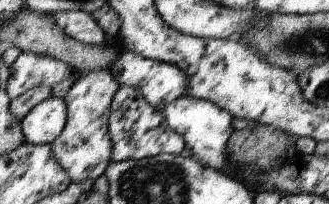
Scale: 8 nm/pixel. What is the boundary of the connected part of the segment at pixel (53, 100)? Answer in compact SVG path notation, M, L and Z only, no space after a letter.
M51 95L25 115L22 119L22 132L26 143L50 144L57 139L65 124L65 100Z

